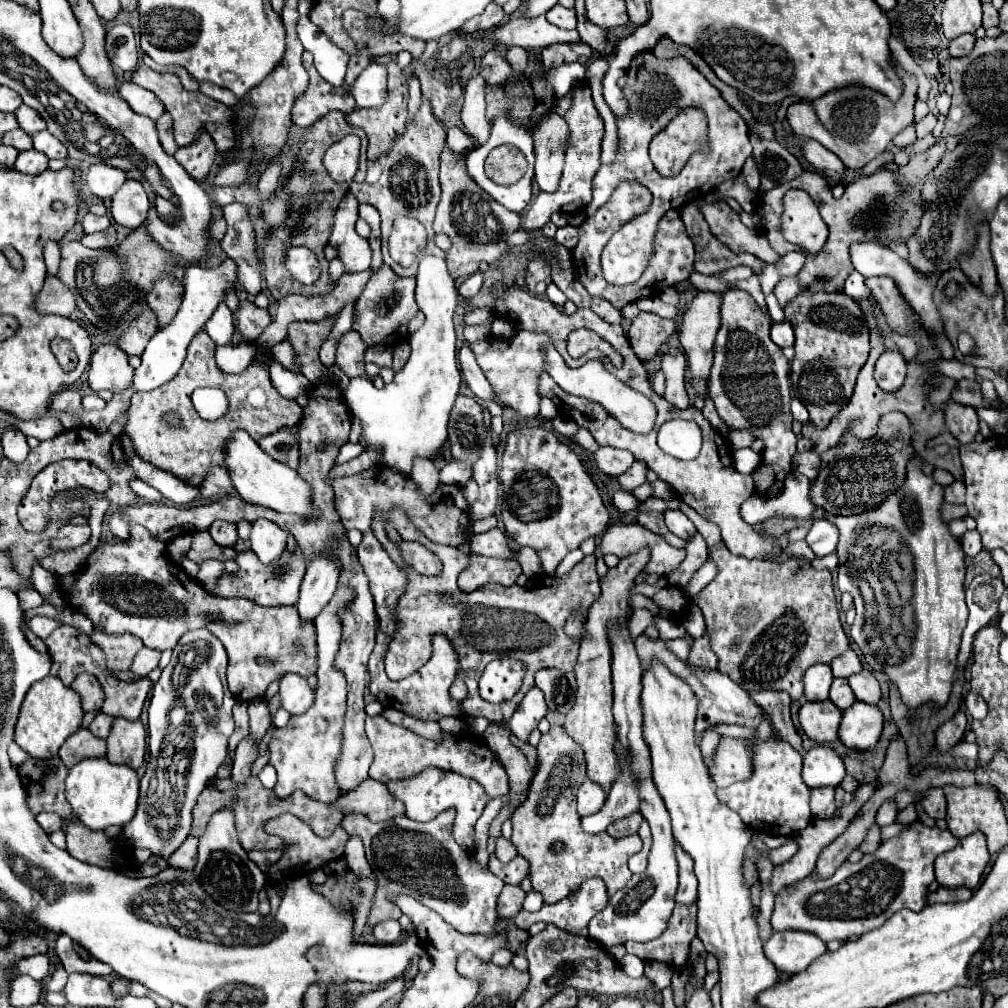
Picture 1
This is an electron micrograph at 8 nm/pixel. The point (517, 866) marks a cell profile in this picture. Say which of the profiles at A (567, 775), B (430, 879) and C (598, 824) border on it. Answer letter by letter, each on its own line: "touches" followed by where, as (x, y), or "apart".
A: touches (527, 860)
B: touches (496, 875)
C: apart

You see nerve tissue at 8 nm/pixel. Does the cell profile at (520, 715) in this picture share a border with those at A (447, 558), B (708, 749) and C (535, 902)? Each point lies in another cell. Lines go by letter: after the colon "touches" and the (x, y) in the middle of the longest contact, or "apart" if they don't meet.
A: touches (519, 703)
B: apart
C: apart

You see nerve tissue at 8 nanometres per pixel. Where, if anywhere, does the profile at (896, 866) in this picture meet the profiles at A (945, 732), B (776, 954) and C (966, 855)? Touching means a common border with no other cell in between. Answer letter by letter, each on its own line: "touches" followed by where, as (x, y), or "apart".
A: apart
B: touches (803, 930)
C: touches (939, 855)

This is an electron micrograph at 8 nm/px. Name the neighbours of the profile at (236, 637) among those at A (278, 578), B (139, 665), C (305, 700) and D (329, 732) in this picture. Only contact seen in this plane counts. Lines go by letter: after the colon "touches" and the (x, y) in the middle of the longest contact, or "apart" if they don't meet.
A: touches (250, 599)
B: touches (153, 649)
C: touches (293, 673)
D: touches (317, 647)

